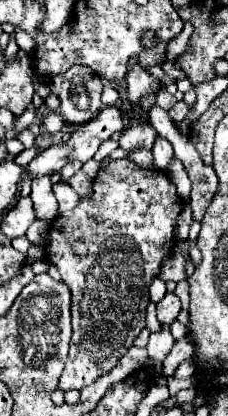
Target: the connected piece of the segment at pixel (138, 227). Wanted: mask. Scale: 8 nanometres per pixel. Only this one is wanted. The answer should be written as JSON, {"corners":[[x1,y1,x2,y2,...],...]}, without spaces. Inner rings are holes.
{"corners":[[130,159,110,161,94,179,94,195,80,199,76,209,58,215,48,229,50,243,46,245,46,257,58,265,62,281,72,291,72,341,68,363,58,385,62,391,84,389,108,373,146,327,146,305,150,303,148,287,158,277,160,265,174,245,174,225,182,211,182,201,178,199,174,183,168,181,164,173,154,173,154,181,148,181,148,171,140,169],[76,241,86,245,88,255,72,253]]}

